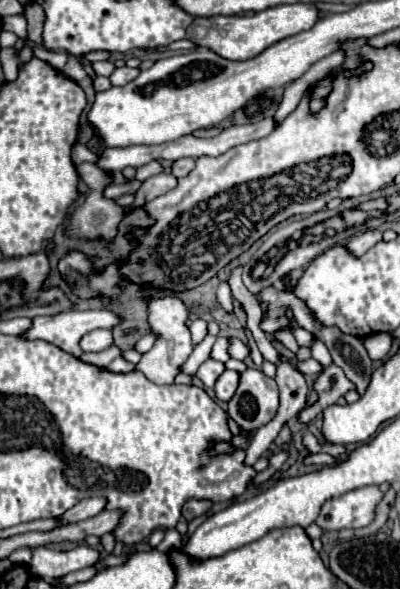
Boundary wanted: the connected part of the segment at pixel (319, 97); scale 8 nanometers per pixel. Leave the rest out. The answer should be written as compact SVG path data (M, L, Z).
M338 68L328 70L320 80L316 80L316 82L308 88L306 96L308 96L308 102L310 102L310 114L318 114L318 112L326 106L326 98L328 98L328 94L332 92L332 80L334 80L338 74L340 74Z

